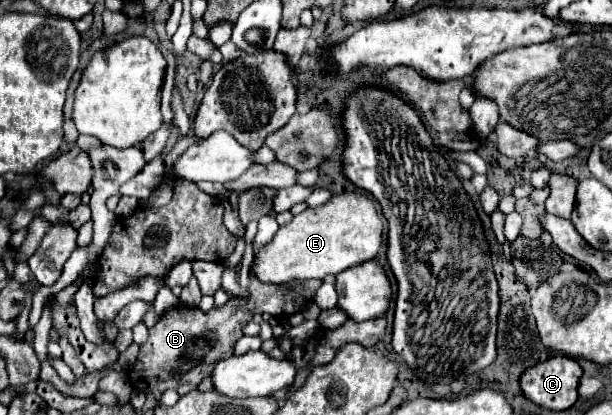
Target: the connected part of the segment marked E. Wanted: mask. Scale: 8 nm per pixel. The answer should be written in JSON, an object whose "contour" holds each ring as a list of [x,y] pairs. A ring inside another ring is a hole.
{"contour":[[[358,191],[340,193],[320,207],[302,211],[288,225],[280,227],[274,239],[254,255],[254,273],[260,281],[276,285],[338,275],[348,267],[372,261],[384,245],[384,231],[384,215],[376,211],[372,197]]]}

